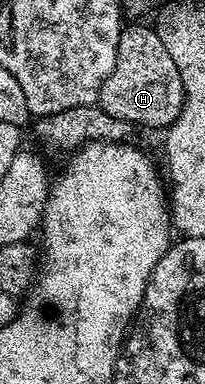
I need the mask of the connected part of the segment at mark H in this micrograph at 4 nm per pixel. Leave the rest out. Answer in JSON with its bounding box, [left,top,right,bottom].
[98,22,185,130]

